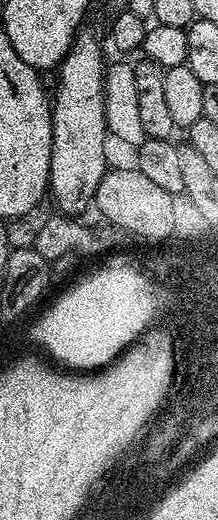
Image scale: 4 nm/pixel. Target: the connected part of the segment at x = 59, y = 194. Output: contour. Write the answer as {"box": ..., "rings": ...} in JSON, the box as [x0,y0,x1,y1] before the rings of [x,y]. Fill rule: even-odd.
{"box":[48,29,110,217],"rings":[[[87,29],[81,30],[76,36],[75,43],[68,50],[68,55],[58,68],[60,80],[56,83],[56,95],[51,100],[52,108],[52,156],[50,157],[50,173],[48,174],[48,186],[50,199],[56,202],[55,210],[69,217],[80,217],[87,207],[93,206],[96,198],[96,190],[102,181],[104,172],[109,170],[108,155],[104,152],[104,146],[110,143],[108,126],[106,125],[106,109],[104,108],[104,72],[106,70],[106,58],[100,48],[100,39],[91,35]]]}

